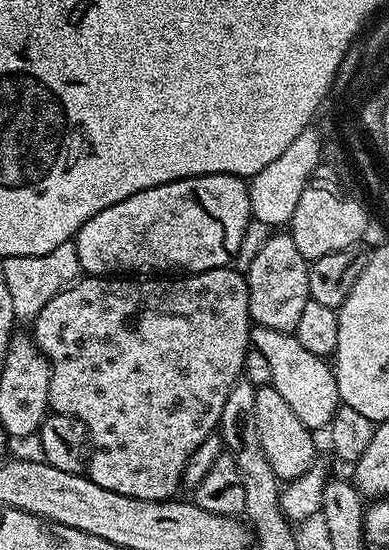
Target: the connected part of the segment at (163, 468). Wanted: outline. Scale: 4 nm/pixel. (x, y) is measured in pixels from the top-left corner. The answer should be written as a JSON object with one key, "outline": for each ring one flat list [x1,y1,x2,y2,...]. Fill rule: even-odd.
{"outline":[[225,267,222,269,211,269,205,273,189,273,187,275,176,275,171,279,133,279,128,275,109,275,106,277,93,277,84,275,71,284,69,287,61,290,60,293,54,295,52,299,34,318,36,325,36,333,34,332,34,340,36,346,44,352,46,359,52,368,50,375,50,391,48,392,48,407,51,412,61,413,62,415,70,415,74,419,78,419,82,423,86,423,88,428,88,437,92,440,92,458,88,461,86,476,94,483,98,483,98,487,106,487,106,491,118,491,118,495,130,495,130,499,146,499,147,501,170,501,177,496,176,492,181,492,182,482,184,479,184,468,190,459,190,455,194,455,194,451,198,451,198,443,205,441,207,437,213,436,217,432,220,424,220,416,222,415,222,407,226,403,226,398,230,396,230,391,234,387,234,383,241,380,244,371,244,360,250,348,252,340,252,316,250,315,250,295,248,294,248,279,241,270,235,267]]}

